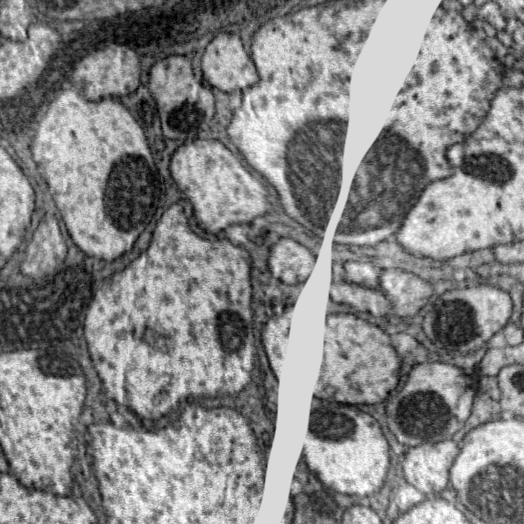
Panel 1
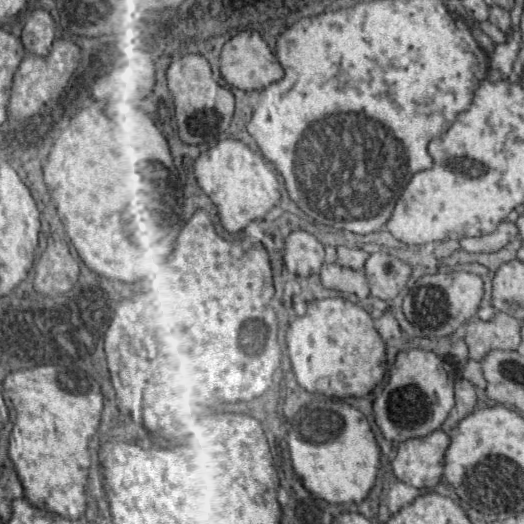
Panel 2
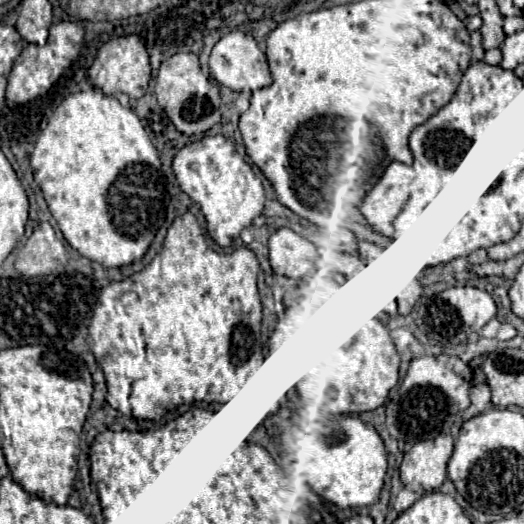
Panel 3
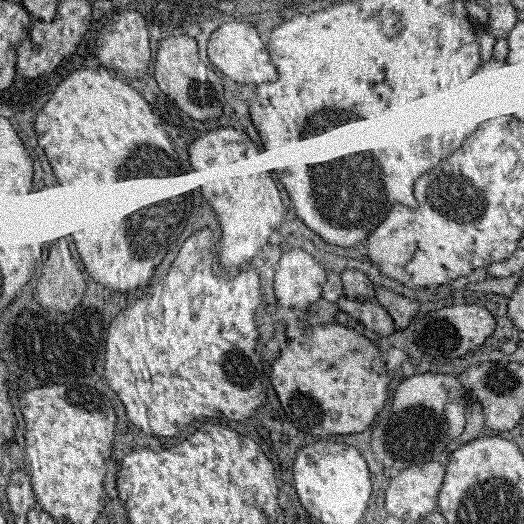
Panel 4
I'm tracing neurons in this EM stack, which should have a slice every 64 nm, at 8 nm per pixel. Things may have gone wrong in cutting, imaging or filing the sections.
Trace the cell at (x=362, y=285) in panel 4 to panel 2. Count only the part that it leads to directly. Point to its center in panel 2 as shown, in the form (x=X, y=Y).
(x=354, y=259)

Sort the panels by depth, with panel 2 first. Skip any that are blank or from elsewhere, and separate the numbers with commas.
2, 1, 3, 4

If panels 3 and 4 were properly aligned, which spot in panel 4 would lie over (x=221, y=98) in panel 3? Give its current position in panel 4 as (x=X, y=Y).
(x=225, y=89)

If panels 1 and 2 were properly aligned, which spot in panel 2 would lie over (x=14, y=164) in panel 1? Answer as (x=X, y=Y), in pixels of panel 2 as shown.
(x=25, y=185)

